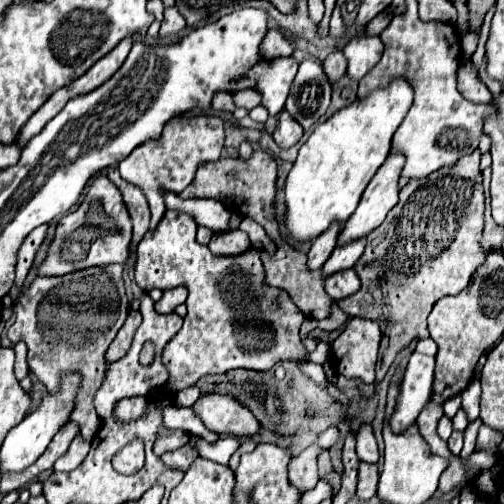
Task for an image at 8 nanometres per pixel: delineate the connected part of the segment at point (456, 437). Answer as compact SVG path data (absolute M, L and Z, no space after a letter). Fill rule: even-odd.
M453 431L448 439L449 450L454 455L460 455L464 442L464 431Z

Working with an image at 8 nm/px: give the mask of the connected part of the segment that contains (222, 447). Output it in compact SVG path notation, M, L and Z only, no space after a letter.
M188 434L190 438L190 446L198 450L200 456L208 458L208 460L218 460L218 464L228 464L230 456L234 454L234 450L238 448L238 440L234 436L220 436L216 442L208 442L198 434Z

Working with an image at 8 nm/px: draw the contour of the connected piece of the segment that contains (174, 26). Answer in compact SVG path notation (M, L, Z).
M166 8L164 10L164 22L162 22L162 28L160 28L160 36L166 38L170 34L178 34L186 28L186 22L182 18L182 14L178 12L178 8Z

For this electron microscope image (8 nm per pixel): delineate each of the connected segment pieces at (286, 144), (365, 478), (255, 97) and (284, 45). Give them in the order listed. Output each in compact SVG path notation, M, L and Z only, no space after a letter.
M280 112L280 122L274 130L274 140L280 148L292 148L302 138L302 126L286 112Z
M360 460L356 496L360 500L370 500L376 494L376 484L378 484L378 464L368 464Z
M246 89L232 94L233 101L236 107L242 107L251 111L254 107L259 105L261 101L261 94L251 89Z
M268 30L262 44L260 44L260 52L266 58L276 58L276 56L290 56L294 52L294 44L284 38L278 30Z

